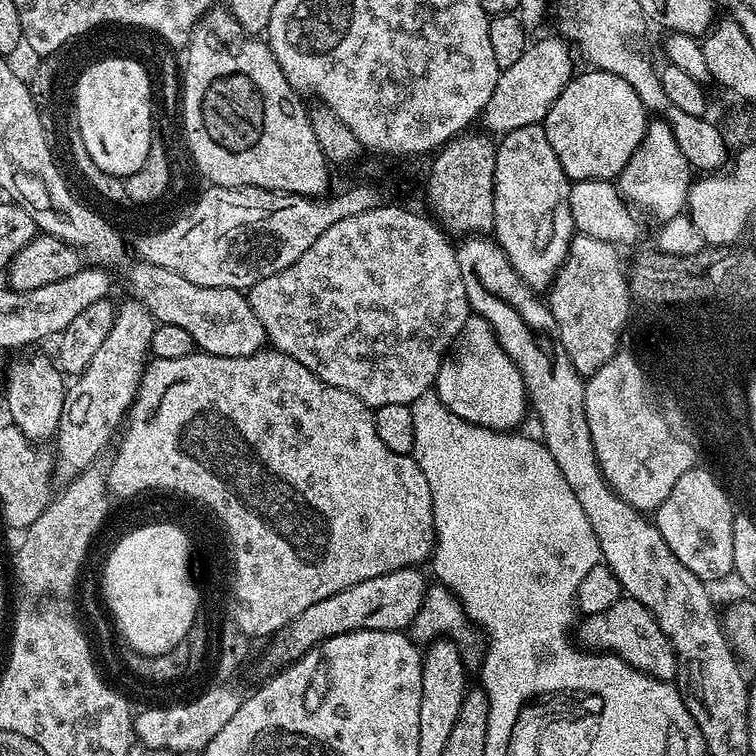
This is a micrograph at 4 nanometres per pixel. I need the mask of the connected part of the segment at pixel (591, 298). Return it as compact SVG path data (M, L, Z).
M579 234L573 235L566 258L562 262L562 266L556 272L556 277L552 280L550 291L547 293L549 296L546 296L546 303L548 307L552 309L552 313L554 314L554 322L556 323L556 329L560 335L562 346L566 346L566 354L570 358L570 362L574 366L576 373L585 378L593 376L593 374L595 374L595 372L597 372L621 347L620 335L623 334L624 327L628 324L628 315L631 314L632 316L634 312L634 297L629 288L629 273L626 271L625 262L623 264L623 262L620 261L620 252L621 249L617 247L617 245L606 242L602 238L590 238L589 236L582 236Z

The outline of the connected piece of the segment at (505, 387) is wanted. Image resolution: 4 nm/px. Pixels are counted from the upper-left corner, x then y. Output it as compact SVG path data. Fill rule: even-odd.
M469 314L466 326L458 330L456 341L440 364L434 391L458 418L496 432L519 429L524 415L530 412L528 388L518 366L504 353L490 322L475 314Z

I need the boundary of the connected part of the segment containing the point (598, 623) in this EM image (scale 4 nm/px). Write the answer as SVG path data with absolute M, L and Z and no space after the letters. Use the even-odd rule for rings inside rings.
M625 595L618 602L614 602L614 606L610 606L610 610L602 610L600 614L584 616L579 621L578 632L579 628L581 640L579 643L585 649L593 652L611 652L614 656L621 656L627 664L634 666L638 672L645 672L647 676L653 676L654 679L661 682L675 681L676 655L672 649L672 643L668 641L666 634L662 634L654 614L650 610L646 610L646 606L642 606L642 602L638 602L633 596Z

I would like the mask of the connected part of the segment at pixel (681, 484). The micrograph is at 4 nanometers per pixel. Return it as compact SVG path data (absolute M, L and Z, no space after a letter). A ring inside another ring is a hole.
M703 466L686 470L686 474L674 482L670 498L666 498L666 502L662 502L662 506L656 509L654 523L662 538L666 538L666 546L674 550L674 558L678 558L678 562L682 562L682 566L686 566L686 570L693 572L700 580L713 582L723 576L731 577L734 572L734 509L716 472L707 470Z

